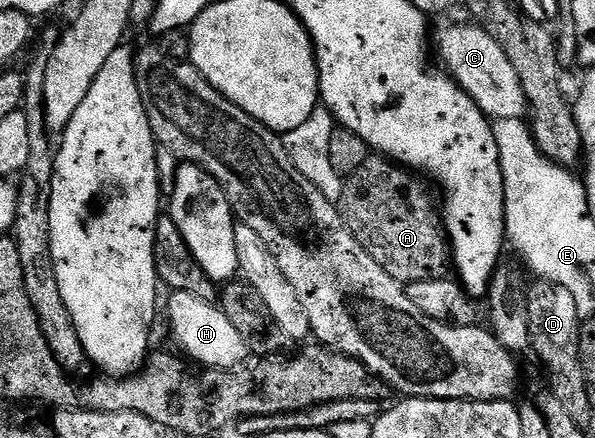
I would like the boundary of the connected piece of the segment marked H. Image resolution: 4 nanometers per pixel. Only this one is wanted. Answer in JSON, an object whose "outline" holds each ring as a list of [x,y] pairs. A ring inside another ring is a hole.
{"outline":[[[172,292],[168,298],[168,322],[172,325],[172,334],[176,342],[196,362],[204,366],[216,366],[217,371],[233,370],[235,366],[249,357],[250,351],[246,340],[230,324],[230,320],[219,305],[198,300],[198,296],[190,296],[190,292]]]}

